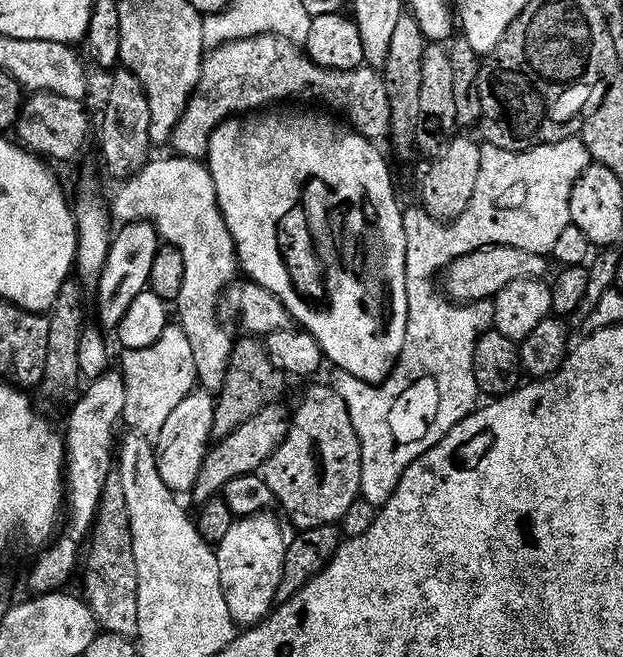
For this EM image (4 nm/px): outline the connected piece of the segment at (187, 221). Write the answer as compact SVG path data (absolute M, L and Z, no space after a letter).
M183 158L171 159L153 159L137 176L119 181L112 192L112 200L110 196L110 211L113 221L121 225L133 224L135 220L149 221L156 227L161 241L165 245L177 248L182 254L182 259L186 261L186 278L182 282L182 294L178 301L180 307L178 323L186 330L186 338L190 338L190 350L194 350L194 366L199 387L203 391L218 394L226 378L234 336L220 325L220 316L216 313L216 307L222 304L226 289L237 279L241 271L240 259L236 257L236 243L226 226L226 218L218 206L214 178L208 173L207 163Z

